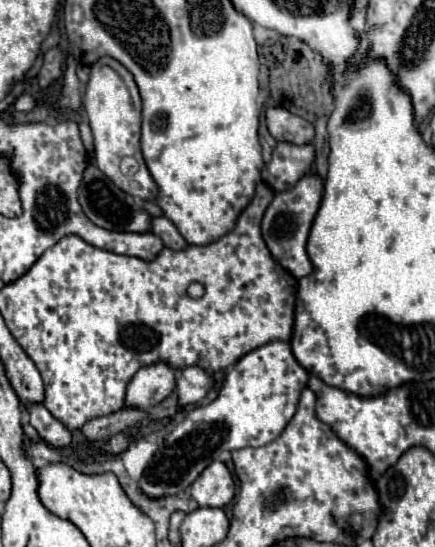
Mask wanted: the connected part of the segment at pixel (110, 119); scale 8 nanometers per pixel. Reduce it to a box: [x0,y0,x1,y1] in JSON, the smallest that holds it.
[82,57,158,201]

